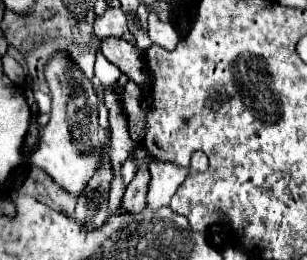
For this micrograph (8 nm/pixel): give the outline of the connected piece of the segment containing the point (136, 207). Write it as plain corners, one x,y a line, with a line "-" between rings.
142,147
134,149
134,157
138,159
138,173
130,181
124,199
122,199
122,213
140,213
146,207
146,193
148,193
148,183
150,183
150,173
148,173
148,163
152,161
150,155

